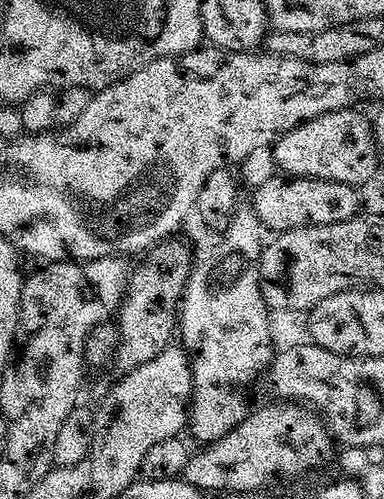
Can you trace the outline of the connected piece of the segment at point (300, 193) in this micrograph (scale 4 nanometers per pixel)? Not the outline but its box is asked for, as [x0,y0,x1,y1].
[250,176,361,233]

